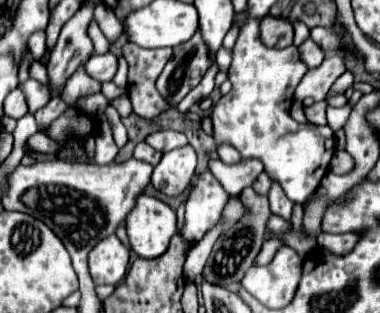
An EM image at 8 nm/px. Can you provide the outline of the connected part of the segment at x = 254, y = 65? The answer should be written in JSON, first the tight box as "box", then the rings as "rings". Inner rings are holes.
{"box":[211,19,335,203],"rings":[[[249,19],[233,47],[229,81],[233,89],[211,109],[215,145],[233,145],[243,159],[259,159],[271,179],[279,181],[293,203],[305,203],[319,187],[335,153],[333,131],[325,125],[297,123],[289,117],[293,91],[307,73],[295,45],[269,49],[259,41],[259,19]]]}

